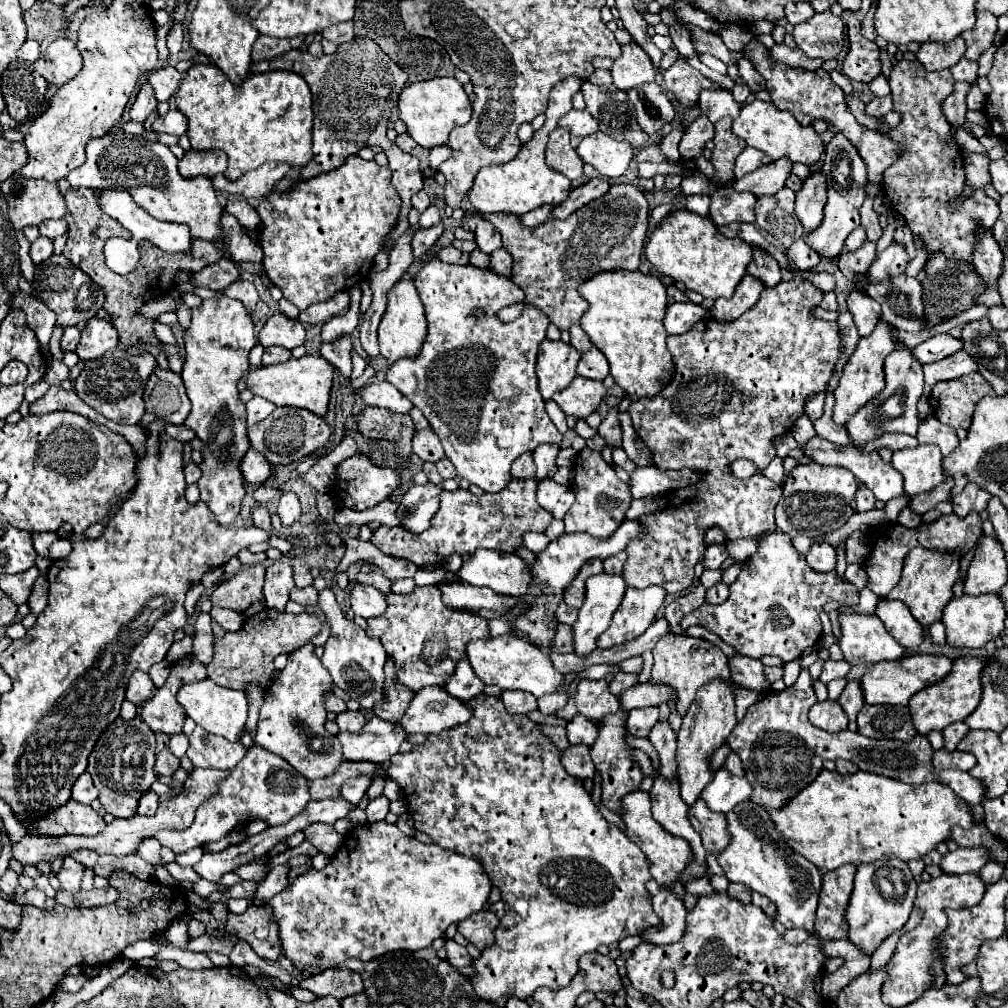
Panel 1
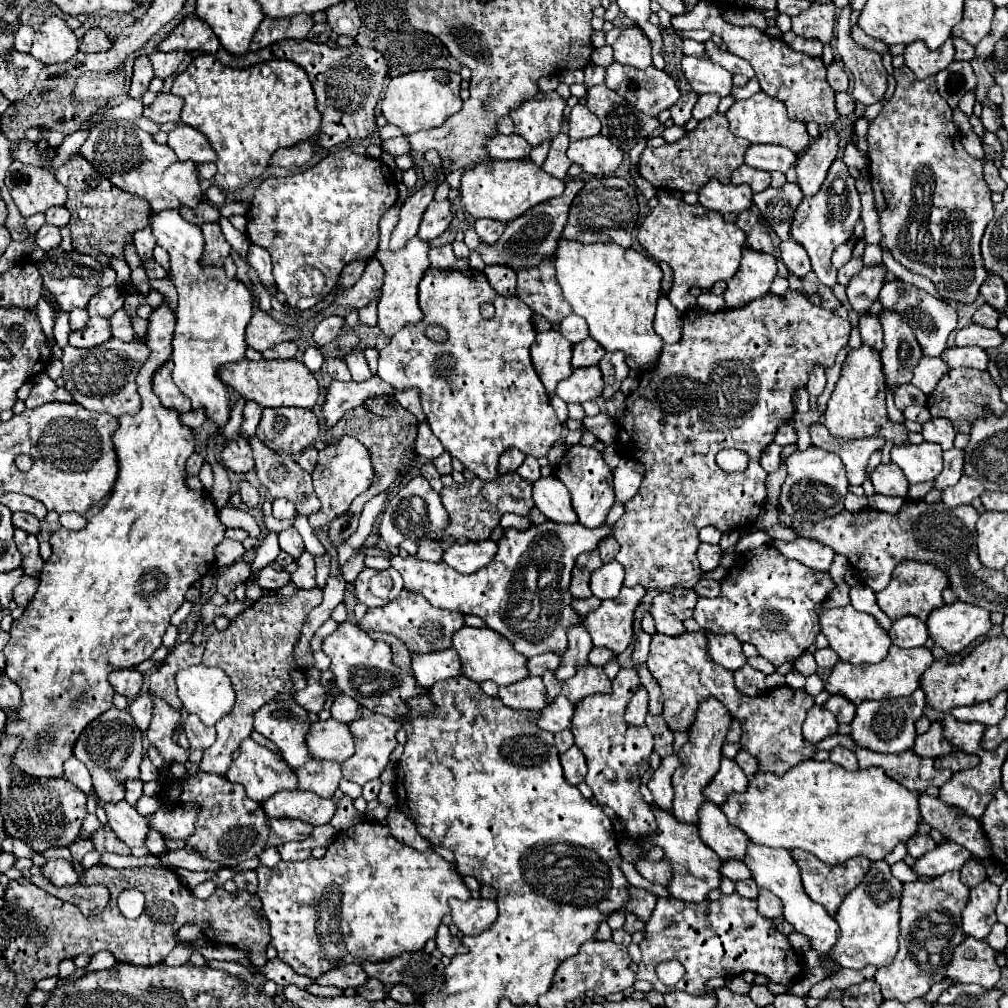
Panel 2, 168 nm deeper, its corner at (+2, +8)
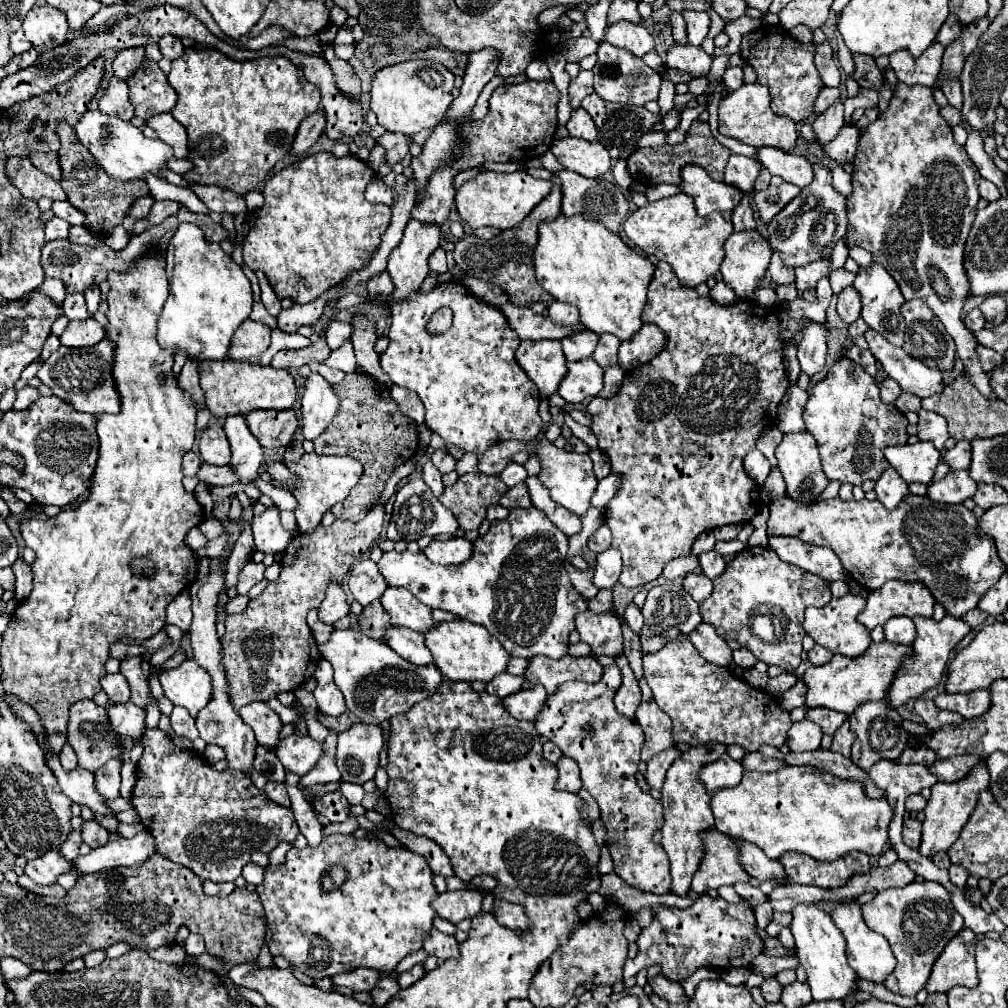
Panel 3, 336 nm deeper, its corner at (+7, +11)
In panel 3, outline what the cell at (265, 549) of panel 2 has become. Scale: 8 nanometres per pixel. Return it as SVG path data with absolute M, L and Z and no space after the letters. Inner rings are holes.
M268 508L264 514L252 518L252 534L256 550L264 554L284 552L288 542L292 540L292 534L282 528L276 508Z

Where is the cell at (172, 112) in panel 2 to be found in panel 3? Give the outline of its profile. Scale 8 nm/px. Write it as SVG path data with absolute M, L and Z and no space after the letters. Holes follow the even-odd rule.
M150 58L142 60L140 68L136 68L126 84L130 90L130 102L134 106L134 116L144 120L162 112L170 112L178 100L178 94L168 84L166 74Z

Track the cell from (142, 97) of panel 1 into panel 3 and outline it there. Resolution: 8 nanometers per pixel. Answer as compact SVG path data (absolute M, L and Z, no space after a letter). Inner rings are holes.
M128 48L128 50L120 50L118 56L116 56L114 62L112 62L114 76L120 78L120 80L130 78L142 60L144 60L144 48Z

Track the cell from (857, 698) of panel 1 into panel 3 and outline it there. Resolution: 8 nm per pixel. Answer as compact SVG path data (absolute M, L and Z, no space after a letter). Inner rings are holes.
M812 708L806 712L806 720L812 720L814 724L820 724L822 732L824 734L830 734L834 736L834 732L844 724L848 716L842 714L842 712L834 712L834 710L828 710L828 708Z

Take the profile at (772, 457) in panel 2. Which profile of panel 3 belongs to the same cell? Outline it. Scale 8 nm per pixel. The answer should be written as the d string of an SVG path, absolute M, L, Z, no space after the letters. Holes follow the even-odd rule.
M754 448L744 456L744 470L748 472L748 476L752 476L752 480L756 480L756 484L762 484L770 474L770 464L766 456L758 448Z

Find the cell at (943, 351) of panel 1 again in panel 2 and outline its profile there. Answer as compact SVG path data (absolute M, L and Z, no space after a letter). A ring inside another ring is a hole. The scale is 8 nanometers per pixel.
M975 323L969 327L963 327L957 337L955 337L955 345L957 347L965 347L965 345L979 345L979 347L997 347L1003 341L1003 335L997 329L989 329L989 327L977 327Z

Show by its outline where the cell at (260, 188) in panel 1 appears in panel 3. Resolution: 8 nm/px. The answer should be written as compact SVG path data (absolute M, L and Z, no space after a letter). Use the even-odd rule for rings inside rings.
M316 110L312 116L308 116L298 128L292 152L294 154L304 154L318 140L318 136L324 132L324 124L326 124L326 120L324 120L322 110Z

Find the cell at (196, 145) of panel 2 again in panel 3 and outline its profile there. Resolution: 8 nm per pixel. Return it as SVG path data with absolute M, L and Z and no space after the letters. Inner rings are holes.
M164 112L160 116L152 116L146 120L146 126L150 126L162 142L172 146L176 158L186 158L188 156L188 140L186 140L186 130L180 126L180 122L174 120L170 112Z

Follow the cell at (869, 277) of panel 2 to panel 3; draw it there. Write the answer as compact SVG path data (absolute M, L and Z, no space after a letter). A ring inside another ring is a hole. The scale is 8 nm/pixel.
M848 286L838 294L838 314L846 324L852 324L860 318L860 294L854 290L854 286Z

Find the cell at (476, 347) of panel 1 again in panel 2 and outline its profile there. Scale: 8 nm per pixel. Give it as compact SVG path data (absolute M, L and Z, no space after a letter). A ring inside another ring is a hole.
M429 267L419 283L419 305L423 311L423 321L411 327L403 327L391 341L379 351L379 371L377 375L391 387L417 389L421 393L423 413L435 437L443 443L445 451L459 459L463 467L475 473L481 481L497 479L497 463L503 451L515 447L525 455L543 457L561 439L563 425L549 403L545 387L531 365L529 347L537 337L533 327L533 311L521 303L521 299L501 297L487 281L483 271L445 271ZM483 303L495 305L495 317L483 319L479 309ZM437 325L447 331L447 339L435 343L427 337L427 327Z

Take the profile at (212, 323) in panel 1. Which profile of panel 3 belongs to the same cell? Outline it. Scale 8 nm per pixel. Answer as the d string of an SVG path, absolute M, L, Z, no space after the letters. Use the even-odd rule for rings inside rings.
M180 224L166 248L166 274L170 296L158 320L158 342L162 348L184 350L188 356L224 358L232 334L250 316L252 288L242 268L220 248L204 240L196 224Z

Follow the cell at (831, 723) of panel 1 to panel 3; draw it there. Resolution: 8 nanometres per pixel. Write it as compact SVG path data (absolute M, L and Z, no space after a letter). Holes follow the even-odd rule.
M808 720L792 724L788 730L788 740L786 746L790 752L808 752L808 750L818 750L822 740L822 730L818 724L812 724Z

